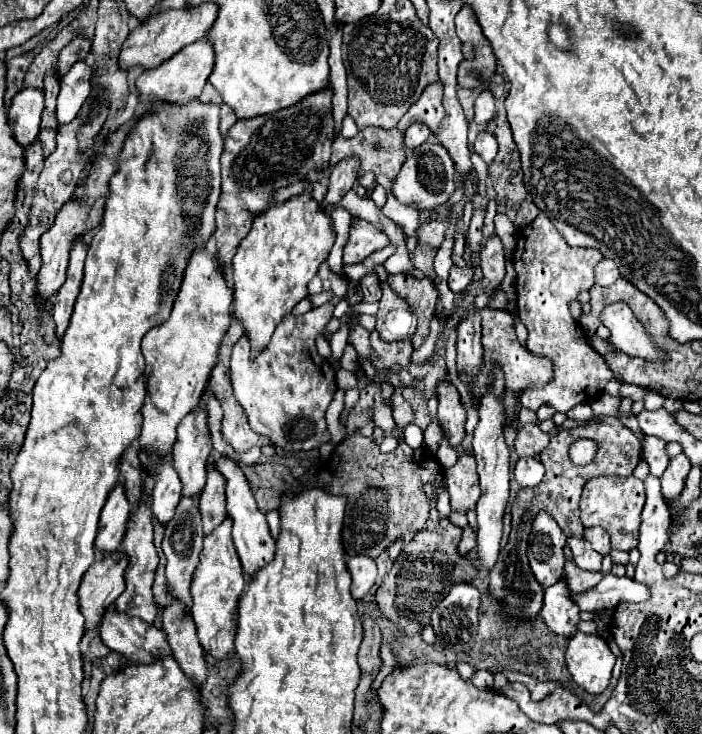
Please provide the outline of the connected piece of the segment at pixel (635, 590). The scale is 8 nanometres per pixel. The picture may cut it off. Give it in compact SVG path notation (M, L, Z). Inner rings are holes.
M607 574L593 590L585 594L573 594L577 606L585 612L599 612L603 608L615 608L621 602L645 602L649 598L649 586L629 576Z

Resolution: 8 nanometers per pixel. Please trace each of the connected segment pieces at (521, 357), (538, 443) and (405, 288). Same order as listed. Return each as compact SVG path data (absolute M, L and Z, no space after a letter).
M483 308L481 310L481 318L483 318L483 368L481 368L481 374L477 376L477 384L473 388L469 388L471 396L475 400L481 400L481 396L485 394L485 388L491 384L489 380L489 364L493 362L499 362L503 372L505 372L505 410L507 410L507 420L511 422L513 420L513 406L515 406L515 400L517 396L529 388L529 386L543 386L545 382L551 380L551 364L547 360L541 360L537 356L533 356L527 348L523 348L517 340L517 334L515 334L515 318L509 310L491 310L491 308Z
M525 424L517 432L515 452L519 456L537 456L543 448L547 448L551 436L545 434L537 424Z
M387 274L387 284L409 304L411 312L419 318L417 332L413 336L413 346L419 348L429 334L429 324L435 316L437 290L429 278L417 280L405 274Z

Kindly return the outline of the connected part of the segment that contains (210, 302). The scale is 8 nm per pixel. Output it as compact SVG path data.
M207 244L197 246L189 256L179 294L171 316L161 326L149 330L143 338L143 356L147 362L147 396L143 406L141 448L151 446L153 454L169 454L177 434L175 426L197 408L207 386L211 370L217 364L221 342L233 320L233 288L225 278L223 266Z

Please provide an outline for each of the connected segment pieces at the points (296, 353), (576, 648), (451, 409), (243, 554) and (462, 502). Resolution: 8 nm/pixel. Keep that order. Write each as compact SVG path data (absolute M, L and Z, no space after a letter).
M323 304L323 306L313 308L311 312L301 314L301 316L295 316L293 312L287 314L279 322L271 342L265 346L265 350L257 358L249 356L249 338L245 338L245 336L241 336L239 342L233 346L231 384L233 384L235 398L243 406L243 410L247 412L251 428L257 434L267 436L271 440L271 444L275 444L279 448L291 446L295 450L313 450L331 438L327 432L327 424L325 424L325 410L329 408L333 394L337 390L335 370L329 364L329 360L317 352L317 346L315 346L317 336L323 334L331 316L333 316L331 304Z
M577 632L567 646L567 668L573 680L591 694L601 694L611 680L615 654L601 636Z
M449 382L437 384L437 396L439 396L439 422L443 426L443 432L453 448L457 448L465 438L465 408L461 404L461 396L457 388Z
M221 456L221 458L215 462L215 466L217 466L217 470L221 472L221 476L225 478L227 514L229 514L229 518L233 520L233 544L235 544L237 554L239 554L239 558L241 558L243 570L251 576L251 574L257 572L261 566L265 566L267 562L273 560L273 556L275 556L275 540L273 540L273 536L271 536L271 532L269 532L265 514L257 508L257 502L255 502L255 498L253 498L249 480L247 480L245 472L241 470L239 462L233 460L233 458Z
M461 454L455 466L445 472L447 492L451 496L451 508L457 512L473 510L479 498L479 482L477 482L477 466L475 458Z

